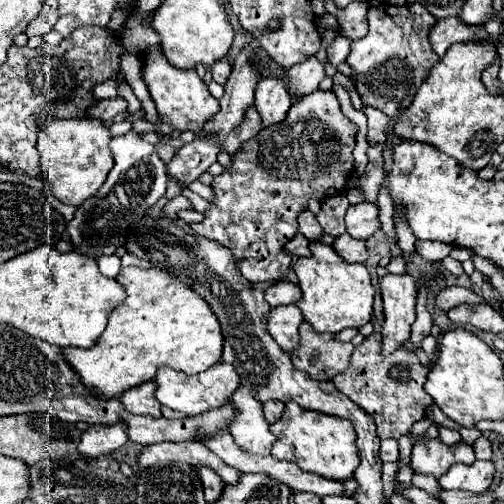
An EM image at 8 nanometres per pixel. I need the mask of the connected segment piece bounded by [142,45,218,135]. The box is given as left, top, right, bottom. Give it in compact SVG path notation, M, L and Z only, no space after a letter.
M160 45L148 47L142 53L142 63L144 63L144 81L146 81L146 85L150 85L150 95L156 103L160 121L172 125L178 131L192 131L198 135L202 131L202 125L208 123L218 111L218 101L210 95L206 83L192 69L184 71L184 69L172 67L164 59Z

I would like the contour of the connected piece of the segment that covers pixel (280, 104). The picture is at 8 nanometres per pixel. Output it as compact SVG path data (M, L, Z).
M268 75L260 79L260 83L256 85L256 109L262 117L264 127L280 123L288 113L290 105L292 99L288 97L286 83L280 77Z

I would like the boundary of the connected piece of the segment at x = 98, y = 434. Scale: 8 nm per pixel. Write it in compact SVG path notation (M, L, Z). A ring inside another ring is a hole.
M126 423L98 425L98 429L88 427L80 437L80 445L78 445L80 455L92 459L92 457L108 455L108 453L120 449L128 441L126 429L128 429Z

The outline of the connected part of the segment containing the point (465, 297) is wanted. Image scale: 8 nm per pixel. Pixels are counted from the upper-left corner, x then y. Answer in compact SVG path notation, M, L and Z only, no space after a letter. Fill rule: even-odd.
M446 287L446 289L440 291L438 297L436 297L436 305L438 305L440 309L444 309L444 311L450 311L452 307L462 305L462 303L468 303L468 305L488 303L488 305L492 305L492 307L496 307L496 309L502 307L502 301L488 301L488 299L484 299L482 295L476 295L474 291L464 289L464 287Z

